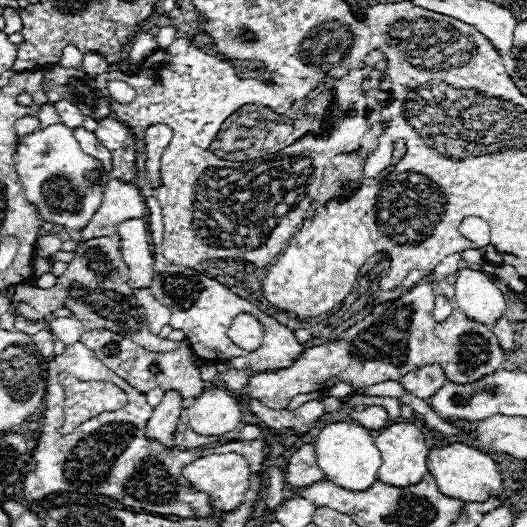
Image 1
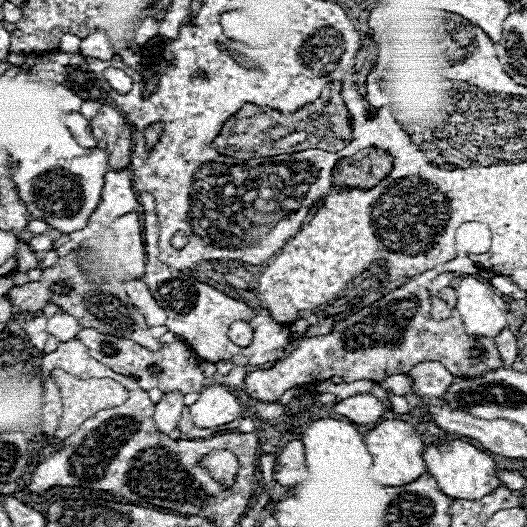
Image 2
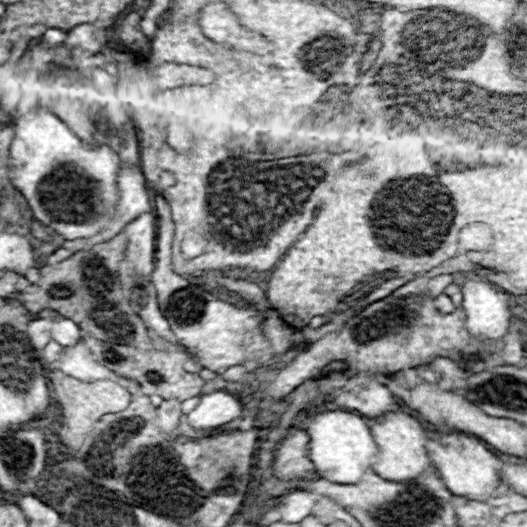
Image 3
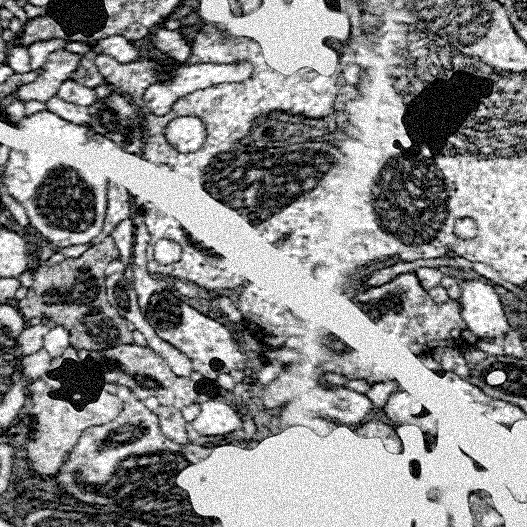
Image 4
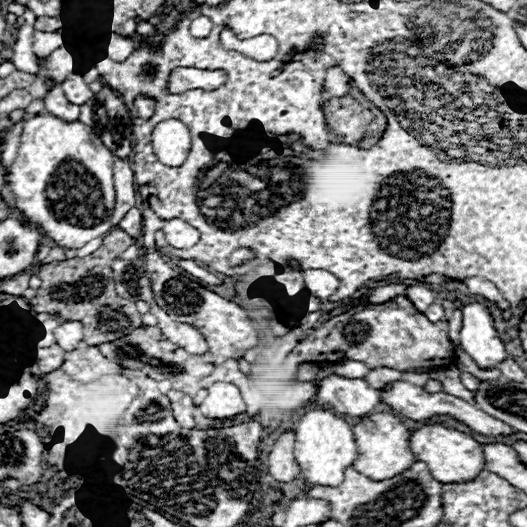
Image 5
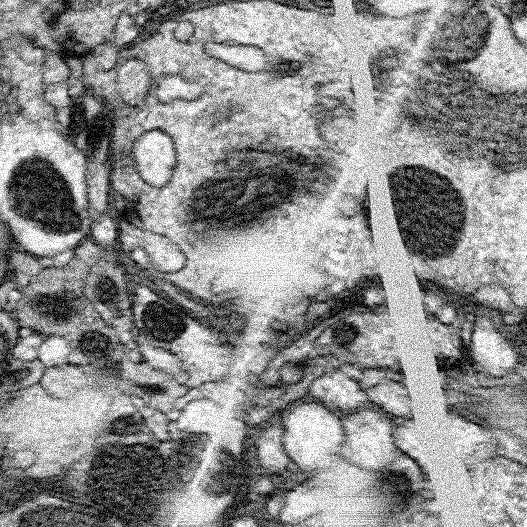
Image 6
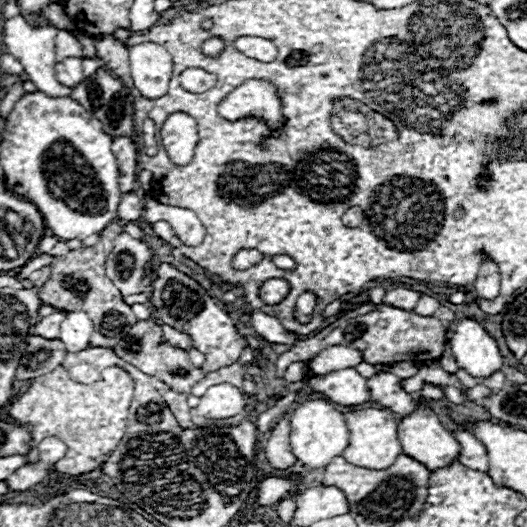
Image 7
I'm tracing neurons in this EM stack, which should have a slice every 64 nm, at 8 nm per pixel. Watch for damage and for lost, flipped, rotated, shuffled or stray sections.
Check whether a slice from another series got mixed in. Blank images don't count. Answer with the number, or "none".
none

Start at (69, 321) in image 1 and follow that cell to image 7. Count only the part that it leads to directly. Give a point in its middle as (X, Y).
(76, 332)

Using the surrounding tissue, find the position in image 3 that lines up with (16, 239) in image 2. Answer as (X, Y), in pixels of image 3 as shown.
(19, 244)

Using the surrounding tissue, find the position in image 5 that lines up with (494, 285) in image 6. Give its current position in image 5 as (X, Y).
(482, 278)

